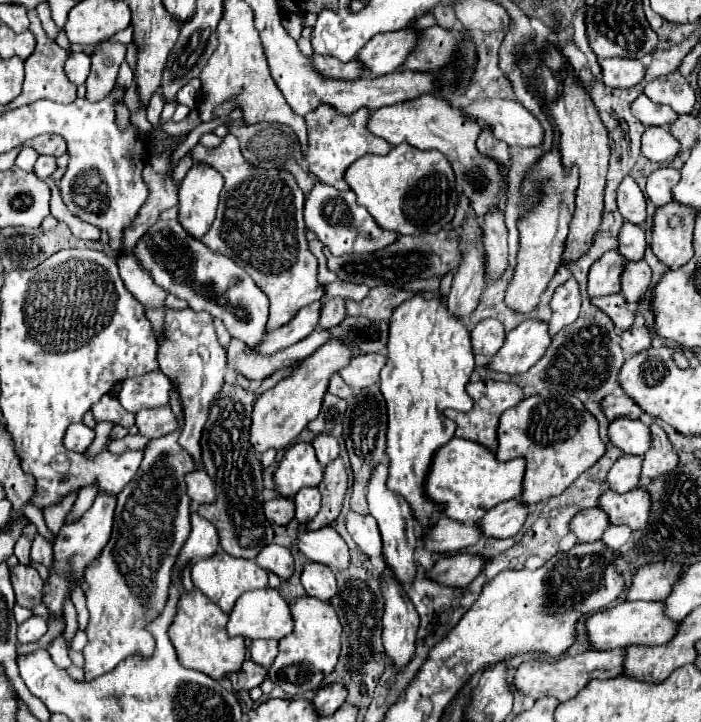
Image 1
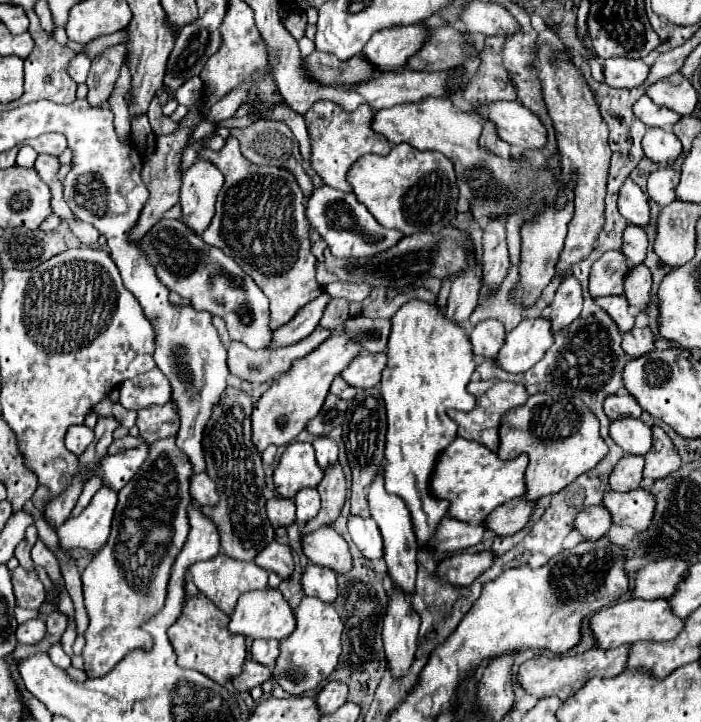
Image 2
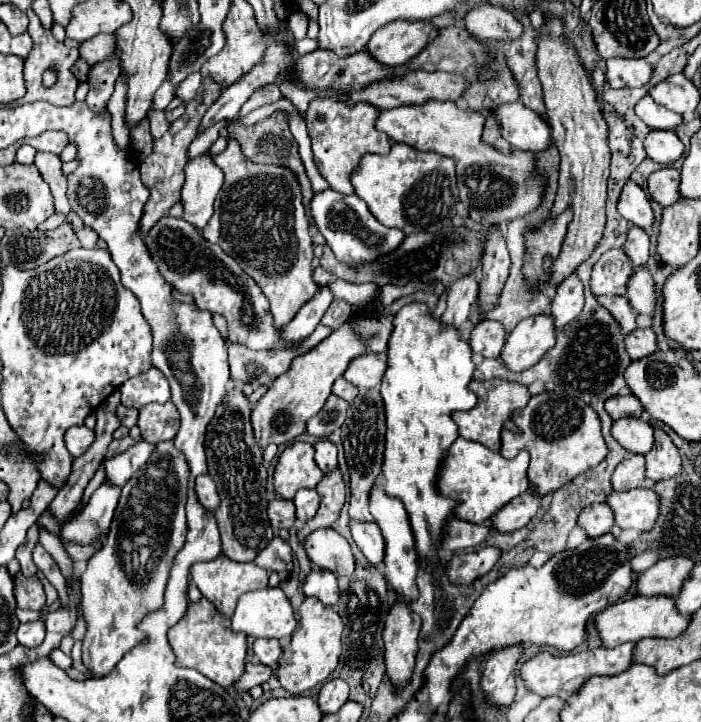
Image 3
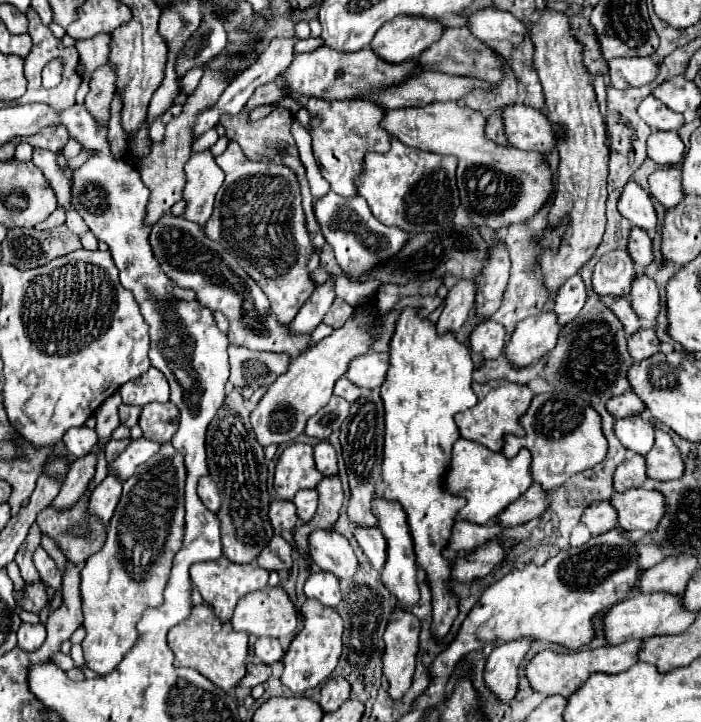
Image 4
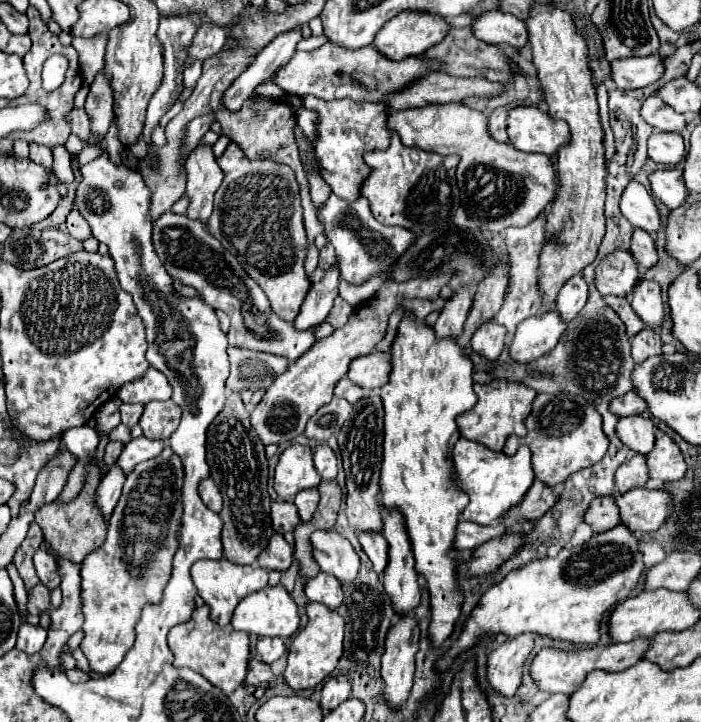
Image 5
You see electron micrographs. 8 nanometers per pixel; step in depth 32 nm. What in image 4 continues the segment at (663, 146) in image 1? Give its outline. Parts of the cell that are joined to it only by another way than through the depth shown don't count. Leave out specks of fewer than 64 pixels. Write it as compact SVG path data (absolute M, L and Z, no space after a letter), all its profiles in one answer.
M652 132L646 140L648 158L662 166L674 166L684 156L684 144L676 132Z

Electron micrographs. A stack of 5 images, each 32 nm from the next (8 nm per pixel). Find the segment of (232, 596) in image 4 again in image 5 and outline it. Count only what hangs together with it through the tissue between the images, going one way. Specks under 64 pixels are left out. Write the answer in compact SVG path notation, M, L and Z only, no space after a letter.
M220 558L220 560L198 560L192 570L192 580L198 588L198 594L202 596L202 600L210 606L210 612L212 612L212 618L216 618L216 622L220 626L226 626L230 624L232 620L232 612L236 608L236 604L252 594L252 592L258 592L262 590L266 584L268 584L268 572L262 570L258 564L248 564L248 566L240 566L240 564L232 564L228 562L226 558Z

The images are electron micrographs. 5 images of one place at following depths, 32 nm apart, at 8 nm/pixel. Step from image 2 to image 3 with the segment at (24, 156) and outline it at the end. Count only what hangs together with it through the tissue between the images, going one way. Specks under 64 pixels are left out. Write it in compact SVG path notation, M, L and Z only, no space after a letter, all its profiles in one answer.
M22 144L22 146L18 148L16 162L18 162L18 164L32 164L32 162L34 162L34 156L36 156L36 150L34 150L32 146Z

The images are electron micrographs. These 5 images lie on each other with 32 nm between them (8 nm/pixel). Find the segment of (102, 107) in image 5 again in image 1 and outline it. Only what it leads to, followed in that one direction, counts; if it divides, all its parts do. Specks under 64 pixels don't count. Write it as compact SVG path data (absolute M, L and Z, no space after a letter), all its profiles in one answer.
M102 42L94 48L90 56L92 68L86 80L86 98L90 102L98 102L106 94L110 94L118 76L118 68L124 62L124 56L126 46L120 42Z

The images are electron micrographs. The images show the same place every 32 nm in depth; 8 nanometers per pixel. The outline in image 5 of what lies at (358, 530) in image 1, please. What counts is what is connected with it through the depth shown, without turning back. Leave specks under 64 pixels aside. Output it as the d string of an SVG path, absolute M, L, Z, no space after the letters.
M358 532L358 542L362 544L362 550L366 552L366 556L370 558L374 570L378 574L382 574L382 570L386 568L386 560L388 560L388 544L386 544L386 538L378 532Z

